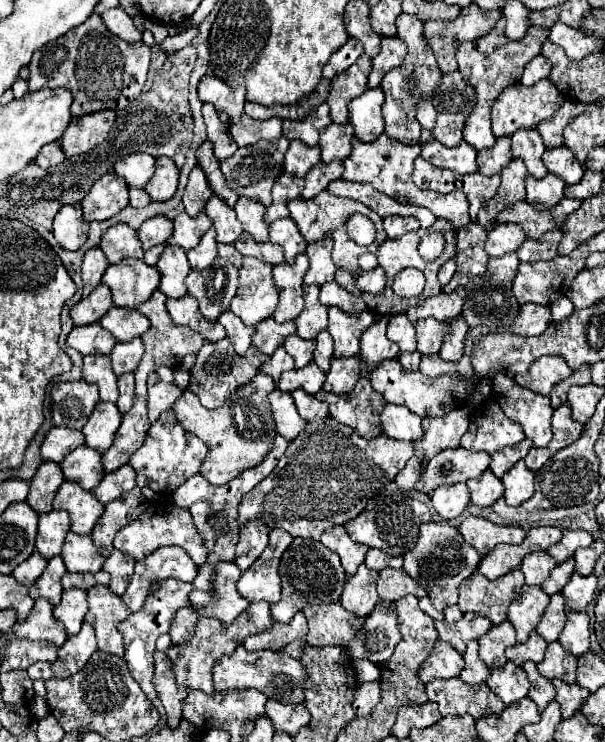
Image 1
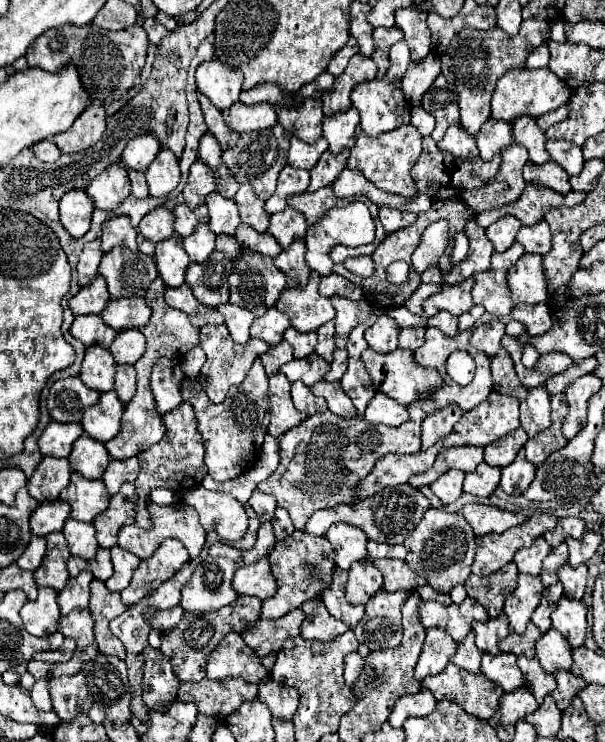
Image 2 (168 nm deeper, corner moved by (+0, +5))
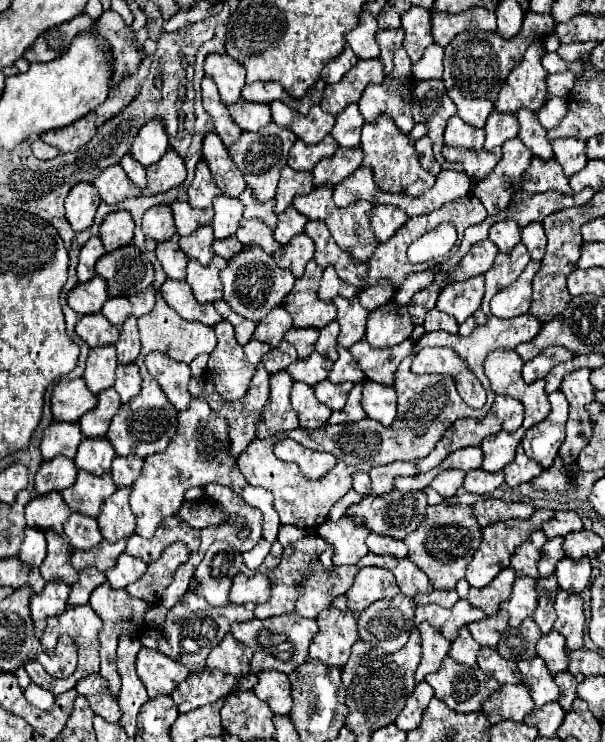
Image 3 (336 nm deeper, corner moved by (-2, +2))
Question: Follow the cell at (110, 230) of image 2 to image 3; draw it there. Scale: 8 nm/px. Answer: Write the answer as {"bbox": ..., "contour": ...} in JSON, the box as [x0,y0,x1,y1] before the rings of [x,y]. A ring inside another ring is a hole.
{"bbox":[100,211,134,253],"contour":[[[116,211],[110,213],[100,227],[100,239],[104,243],[106,253],[112,253],[118,247],[124,247],[132,243],[134,237],[134,221],[128,211]]]}

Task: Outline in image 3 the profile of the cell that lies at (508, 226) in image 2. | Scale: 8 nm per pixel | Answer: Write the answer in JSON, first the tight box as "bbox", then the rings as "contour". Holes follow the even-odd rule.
{"bbox":[488,221,520,253],"contour":[[[500,221],[500,223],[494,223],[490,227],[488,239],[494,241],[496,247],[502,253],[508,253],[508,251],[512,251],[520,243],[520,227],[518,227],[516,221]]]}

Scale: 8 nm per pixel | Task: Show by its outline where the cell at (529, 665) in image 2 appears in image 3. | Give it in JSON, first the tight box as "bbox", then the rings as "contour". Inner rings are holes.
{"bbox":[518,657,558,707],"contour":[[[540,657],[518,661],[518,669],[522,673],[522,683],[530,689],[530,695],[536,703],[536,707],[542,707],[544,703],[558,699],[558,687],[554,683],[554,677],[548,673],[544,661]]]}

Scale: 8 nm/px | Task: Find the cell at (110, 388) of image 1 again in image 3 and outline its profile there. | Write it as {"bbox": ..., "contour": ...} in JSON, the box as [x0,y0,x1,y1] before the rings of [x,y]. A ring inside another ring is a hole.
{"bbox":[84,345,118,395],"contour":[[[114,345],[90,349],[90,355],[86,359],[86,371],[84,371],[86,387],[94,395],[112,387],[116,365],[118,365],[118,361],[116,361],[116,347]]]}

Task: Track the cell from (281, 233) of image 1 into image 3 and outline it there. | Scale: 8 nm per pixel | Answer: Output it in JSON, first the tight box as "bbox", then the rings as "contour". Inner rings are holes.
{"bbox":[274,207,308,245],"contour":[[[288,207],[284,213],[278,215],[278,225],[274,229],[274,239],[282,245],[286,245],[294,235],[304,233],[304,227],[308,223],[308,217],[298,213],[294,207]]]}

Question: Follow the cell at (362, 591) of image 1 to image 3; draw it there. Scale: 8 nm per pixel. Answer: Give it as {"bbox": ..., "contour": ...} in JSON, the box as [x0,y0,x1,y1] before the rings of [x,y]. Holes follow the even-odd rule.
{"bbox":[346,567,398,613],"contour":[[[362,567],[354,579],[354,585],[346,591],[348,607],[354,613],[362,613],[378,599],[392,599],[398,595],[398,585],[388,569]]]}

